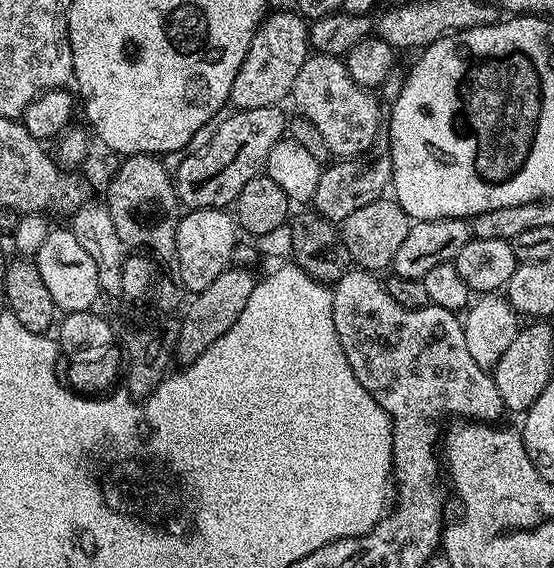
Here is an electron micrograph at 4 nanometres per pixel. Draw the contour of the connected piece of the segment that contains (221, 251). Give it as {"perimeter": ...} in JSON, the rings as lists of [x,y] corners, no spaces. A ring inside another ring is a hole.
{"perimeter":[[[197,207],[181,214],[177,225],[177,263],[181,288],[185,292],[195,293],[211,285],[218,278],[218,273],[222,273],[232,263],[237,242],[238,224],[227,210]]]}

